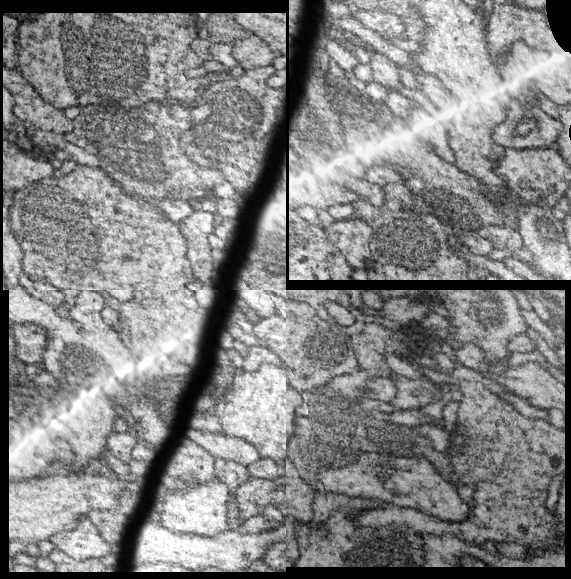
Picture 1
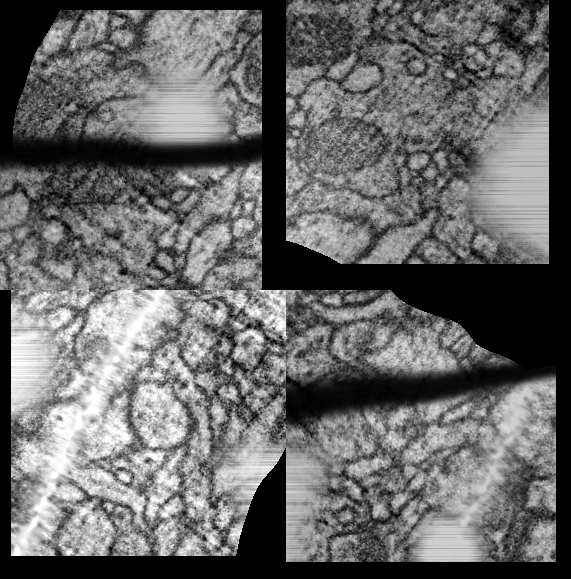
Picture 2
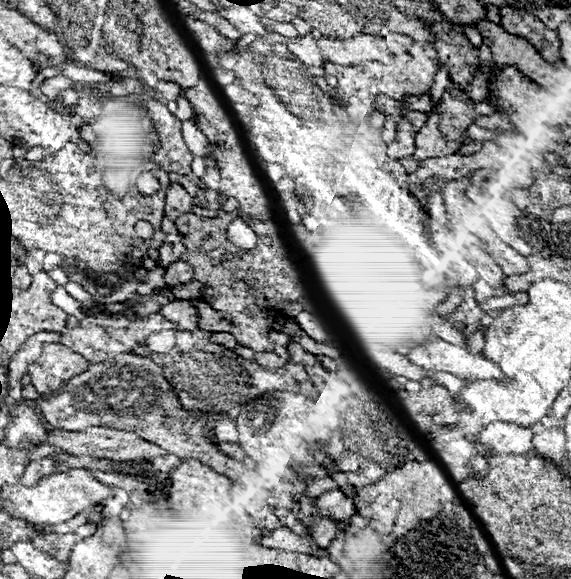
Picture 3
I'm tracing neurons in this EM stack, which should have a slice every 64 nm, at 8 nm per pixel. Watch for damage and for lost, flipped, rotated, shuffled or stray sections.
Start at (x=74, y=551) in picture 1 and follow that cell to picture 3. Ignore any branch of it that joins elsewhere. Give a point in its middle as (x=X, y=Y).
(x=40, y=564)

